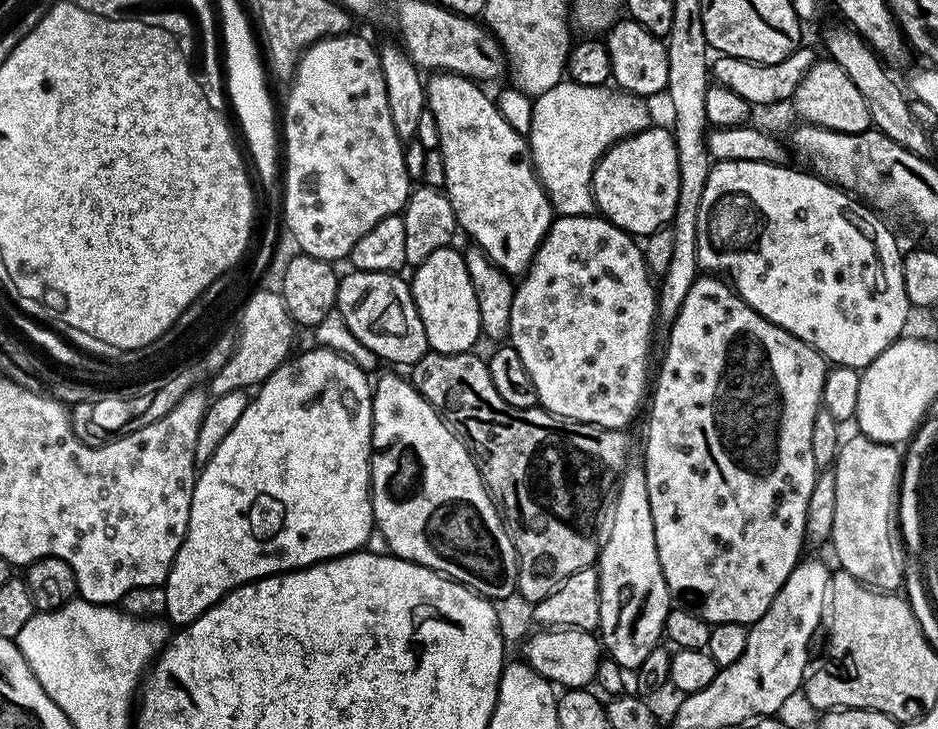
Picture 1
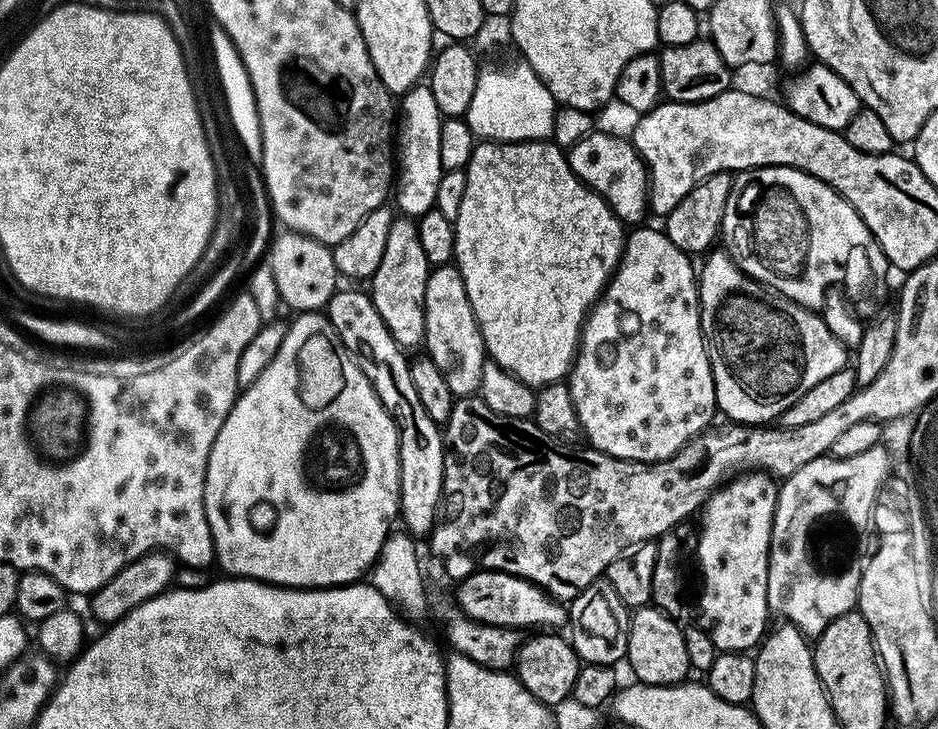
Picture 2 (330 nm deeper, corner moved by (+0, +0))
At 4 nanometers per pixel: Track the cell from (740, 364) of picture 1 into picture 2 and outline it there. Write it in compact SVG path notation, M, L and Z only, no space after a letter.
M752 470L747 474L737 475L727 486L717 488L699 513L700 541L696 544L696 556L700 559L700 572L704 575L704 593L700 596L700 608L708 619L706 631L720 652L747 653L755 649L763 641L769 627L768 555L777 491L778 484L773 477L767 472Z

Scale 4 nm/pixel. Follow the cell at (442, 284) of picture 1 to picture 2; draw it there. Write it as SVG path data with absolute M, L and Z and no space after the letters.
M449 262L433 267L428 273L423 347L434 366L442 370L442 378L446 378L446 386L450 386L453 397L474 396L479 393L482 370L486 363L484 339L474 318L470 298L466 298L462 274L455 263Z

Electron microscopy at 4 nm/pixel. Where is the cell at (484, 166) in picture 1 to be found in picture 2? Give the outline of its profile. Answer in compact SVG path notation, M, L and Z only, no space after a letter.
M486 140L477 143L476 149L467 166L468 181L466 194L462 194L462 210L454 222L456 248L454 263L460 269L462 282L466 286L466 298L474 310L474 318L480 327L484 339L484 351L491 363L502 366L511 376L534 389L547 388L549 384L561 383L572 370L576 353L580 346L580 331L584 329L584 320L599 300L604 287L612 279L612 273L620 264L626 243L626 225L612 213L611 206L595 190L582 183L568 165L565 149L559 148L548 140L527 140L526 142L502 142Z

